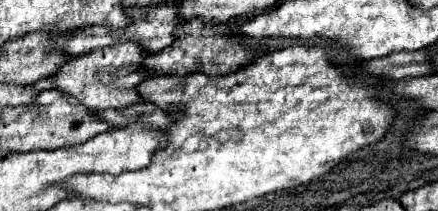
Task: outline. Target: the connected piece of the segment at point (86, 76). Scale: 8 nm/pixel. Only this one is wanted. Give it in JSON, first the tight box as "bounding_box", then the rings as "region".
{"bounding_box":[53,43,151,111],"region":[[[115,43],[115,45],[107,45],[101,49],[93,49],[85,55],[79,55],[75,59],[69,59],[67,63],[63,63],[55,75],[53,75],[53,87],[73,95],[79,103],[83,103],[89,109],[95,111],[103,111],[103,109],[121,109],[121,107],[129,107],[139,103],[139,93],[135,91],[135,85],[139,85],[141,81],[149,79],[151,75],[141,69],[141,61],[147,55],[143,55],[135,43]]]}

